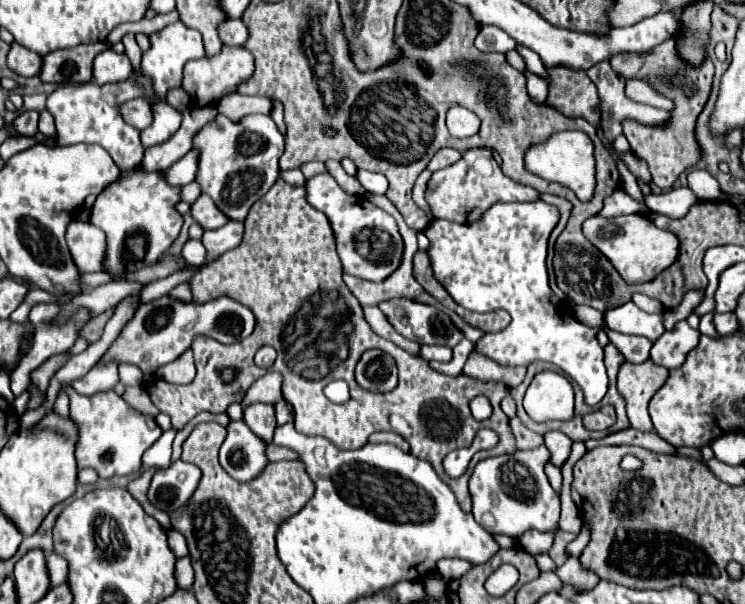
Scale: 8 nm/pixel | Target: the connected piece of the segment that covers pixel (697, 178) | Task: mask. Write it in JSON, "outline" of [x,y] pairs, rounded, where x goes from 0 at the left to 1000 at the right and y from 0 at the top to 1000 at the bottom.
{"outline":[[[929,283],[926,290],[922,290],[923,310],[937,323],[937,329],[942,333],[950,333],[950,329],[964,329],[969,323],[969,313],[964,306],[964,300],[948,286],[948,283]]]}

